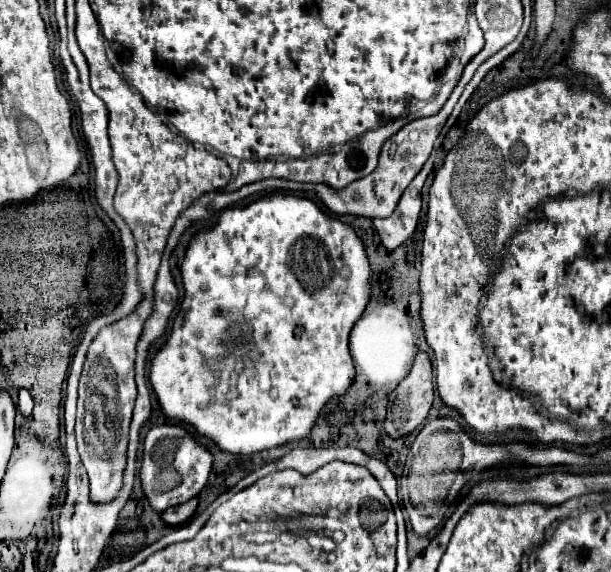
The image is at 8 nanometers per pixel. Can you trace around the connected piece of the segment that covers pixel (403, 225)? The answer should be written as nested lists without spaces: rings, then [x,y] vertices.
[[[430,163],[412,179],[412,183],[404,191],[396,211],[386,219],[374,219],[374,227],[386,249],[396,249],[416,231],[418,219],[420,219],[420,209],[422,209],[420,189],[422,189],[428,173],[430,173]]]

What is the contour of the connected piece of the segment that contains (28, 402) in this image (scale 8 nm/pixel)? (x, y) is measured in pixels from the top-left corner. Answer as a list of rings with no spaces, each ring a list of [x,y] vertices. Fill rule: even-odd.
[[[26,389],[18,391],[18,409],[24,417],[28,417],[30,411],[32,411],[32,395]]]

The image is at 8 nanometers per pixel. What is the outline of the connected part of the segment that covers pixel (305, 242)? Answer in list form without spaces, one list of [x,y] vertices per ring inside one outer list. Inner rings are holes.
[[[274,193],[246,207],[226,209],[214,227],[194,235],[182,263],[182,281],[184,281],[184,301],[180,305],[180,315],[174,321],[166,345],[154,357],[150,367],[150,381],[166,417],[174,421],[186,421],[196,429],[198,435],[216,441],[222,451],[238,455],[252,455],[264,449],[278,447],[290,439],[302,439],[310,435],[322,407],[334,395],[346,393],[354,381],[354,365],[348,351],[348,335],[370,299],[370,263],[358,235],[342,221],[322,213],[310,199]]]

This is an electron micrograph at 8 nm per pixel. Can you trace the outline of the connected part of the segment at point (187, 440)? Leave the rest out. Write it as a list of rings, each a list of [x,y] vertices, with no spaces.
[[[160,425],[152,427],[144,439],[142,455],[142,489],[146,499],[156,511],[166,511],[168,507],[186,503],[196,497],[208,483],[212,471],[212,453],[196,439],[194,433],[186,431],[180,425]]]

